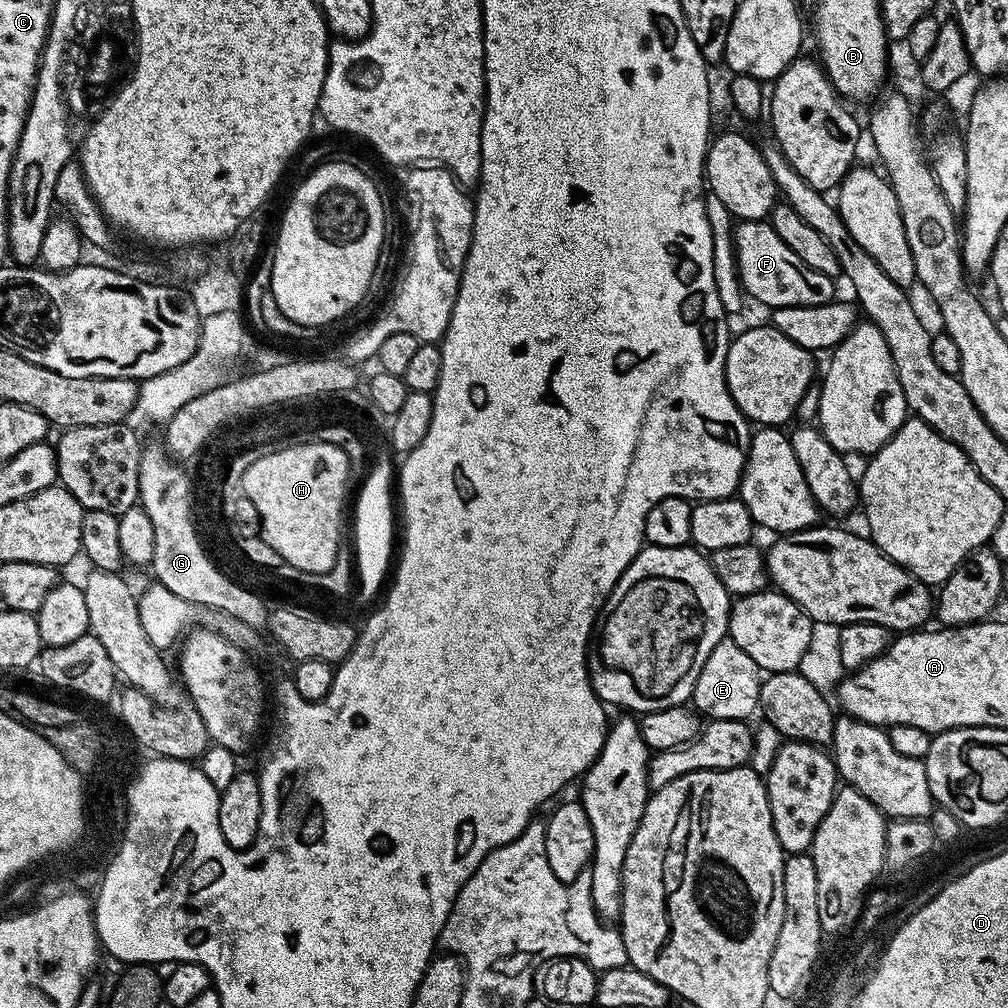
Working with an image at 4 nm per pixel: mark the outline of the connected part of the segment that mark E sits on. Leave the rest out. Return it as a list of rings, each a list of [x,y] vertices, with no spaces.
[[[725,638],[714,646],[714,650],[710,650],[710,658],[706,658],[698,674],[698,682],[694,682],[691,707],[708,720],[748,720],[760,703],[761,679],[762,670],[754,658],[750,658],[738,642]]]

